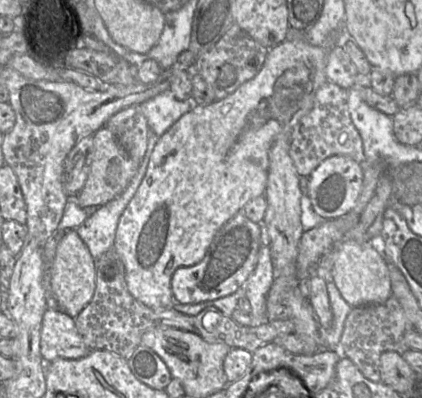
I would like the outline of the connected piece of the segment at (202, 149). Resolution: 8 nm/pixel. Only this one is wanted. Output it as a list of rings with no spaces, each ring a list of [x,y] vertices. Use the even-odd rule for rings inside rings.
[[[285,38],[282,43],[267,49],[268,52],[264,63],[254,77],[242,83],[235,91],[222,99],[215,100],[207,105],[194,104],[192,109],[184,113],[156,140],[146,174],[136,194],[119,219],[113,249],[124,264],[127,288],[136,300],[152,309],[169,309],[174,306],[175,299],[171,290],[171,278],[174,271],[179,267],[188,267],[199,263],[206,255],[214,236],[221,226],[236,213],[239,213],[246,203],[264,194],[269,166],[268,153],[272,143],[278,135],[291,133],[300,118],[312,109],[316,91],[320,86],[328,82],[325,66],[329,48],[312,46],[304,38],[294,38],[293,40],[286,40]]]

